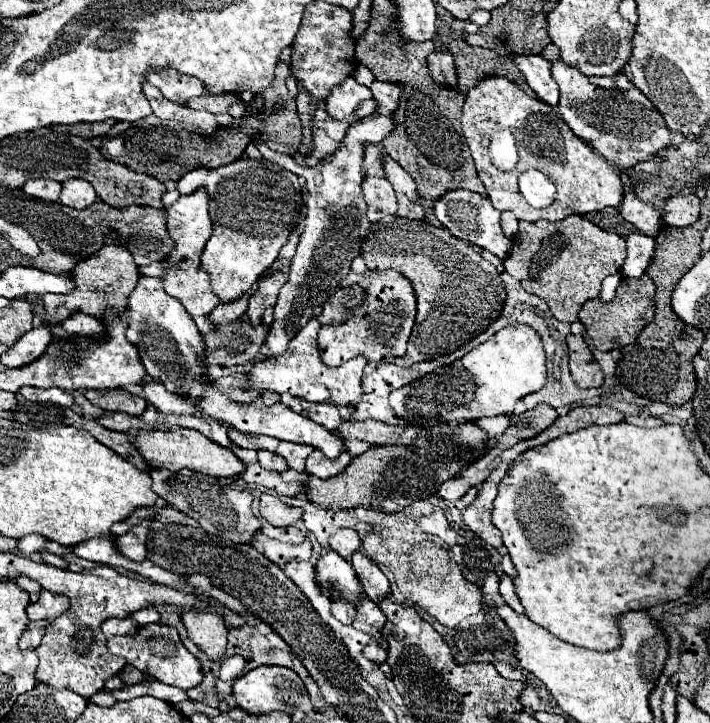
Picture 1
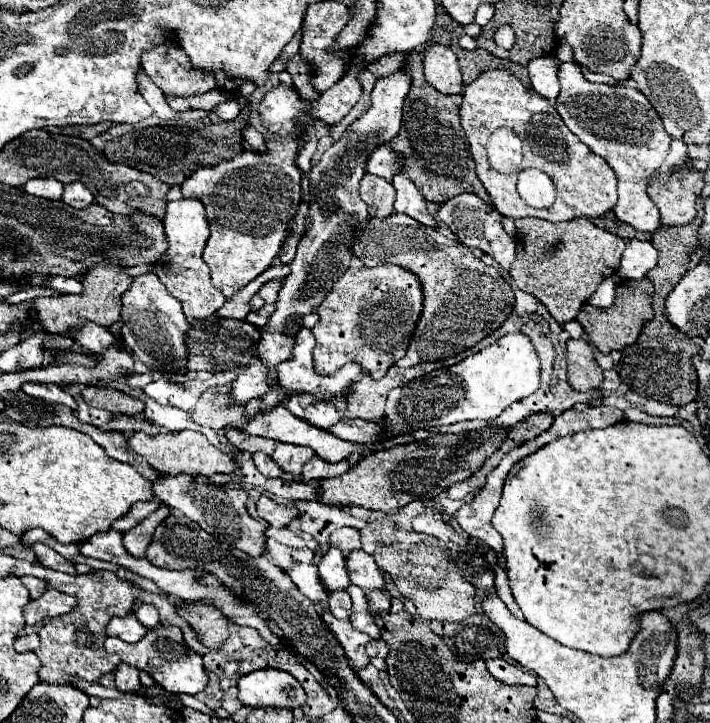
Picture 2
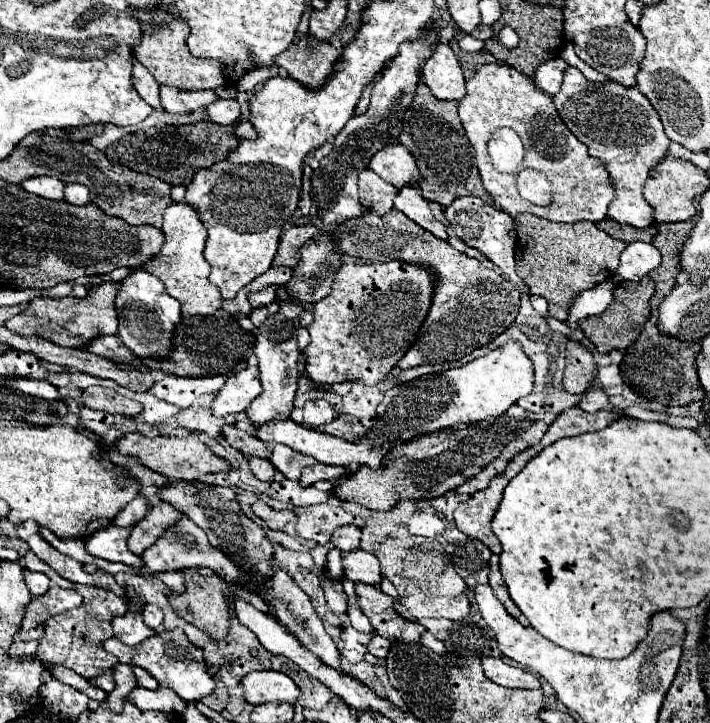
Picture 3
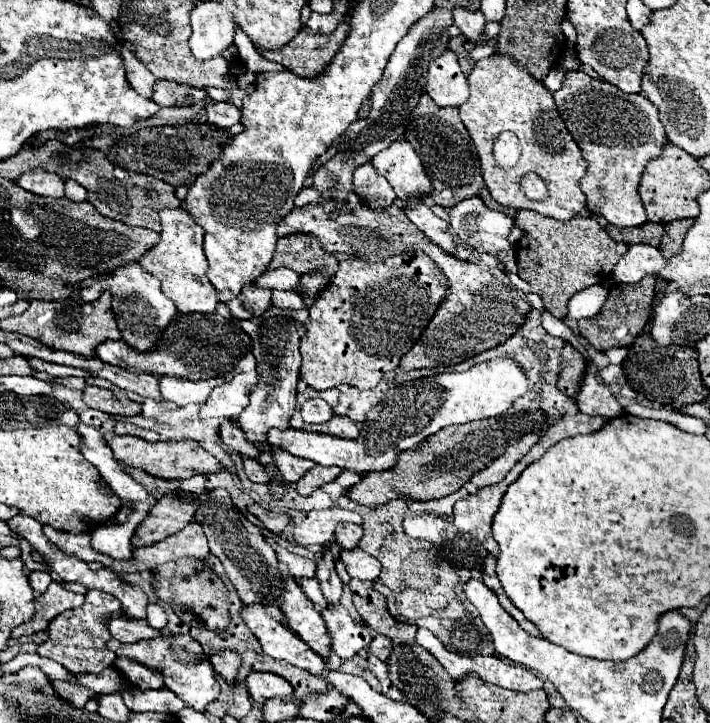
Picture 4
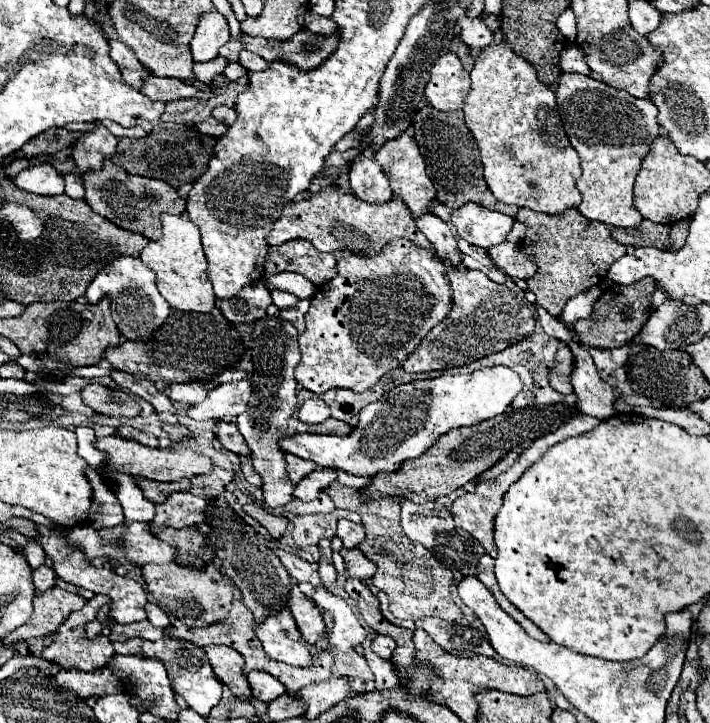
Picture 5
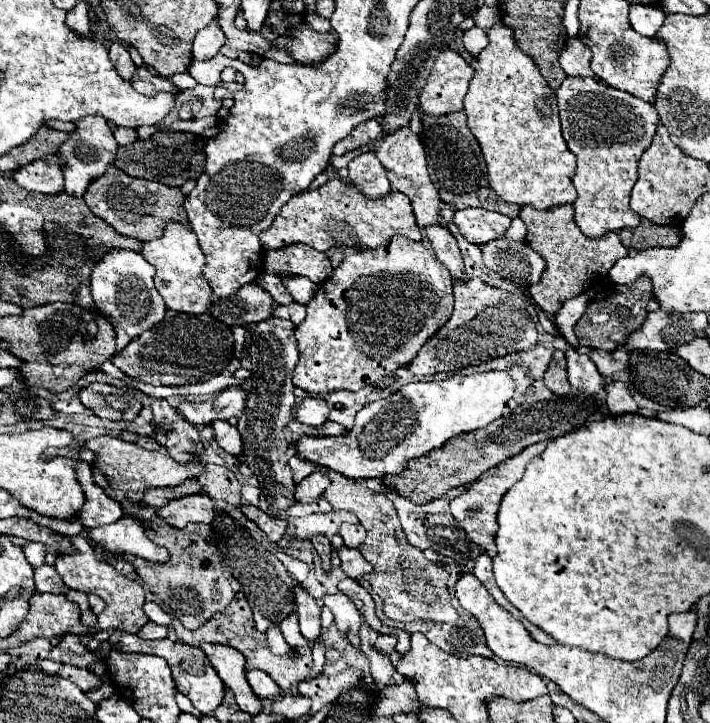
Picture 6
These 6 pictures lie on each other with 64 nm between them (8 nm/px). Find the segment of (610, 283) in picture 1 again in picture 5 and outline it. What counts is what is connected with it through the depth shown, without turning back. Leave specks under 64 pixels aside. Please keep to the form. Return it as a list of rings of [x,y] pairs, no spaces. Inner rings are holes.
[[[592,286],[592,288],[588,288],[588,290],[584,290],[582,294],[578,294],[578,298],[572,298],[572,300],[566,304],[566,308],[564,308],[562,316],[560,316],[562,322],[564,322],[568,328],[572,328],[572,324],[574,324],[576,320],[588,318],[588,316],[592,314],[594,302],[598,300],[600,294],[602,294],[602,288],[600,288],[600,286]]]

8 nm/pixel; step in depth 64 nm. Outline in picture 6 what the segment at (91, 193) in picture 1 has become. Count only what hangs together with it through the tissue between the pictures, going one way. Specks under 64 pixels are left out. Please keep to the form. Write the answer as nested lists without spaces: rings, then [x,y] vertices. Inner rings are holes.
[[[88,116],[88,120],[76,122],[78,128],[72,132],[70,140],[66,140],[58,150],[58,154],[64,156],[62,172],[64,172],[64,182],[66,182],[66,194],[76,196],[76,198],[82,198],[88,184],[104,172],[104,166],[114,162],[116,150],[118,150],[118,142],[112,130],[108,128],[106,120],[100,122],[100,118],[92,118],[92,116]],[[88,120],[98,120],[98,122],[88,122]]]

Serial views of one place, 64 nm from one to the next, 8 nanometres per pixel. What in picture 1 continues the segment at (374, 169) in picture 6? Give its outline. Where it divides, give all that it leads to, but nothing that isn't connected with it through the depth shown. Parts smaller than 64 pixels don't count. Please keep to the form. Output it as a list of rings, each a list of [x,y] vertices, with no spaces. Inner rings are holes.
[[[364,178],[362,182],[364,200],[368,204],[368,220],[372,224],[388,220],[390,216],[396,216],[398,204],[394,190],[386,178]]]

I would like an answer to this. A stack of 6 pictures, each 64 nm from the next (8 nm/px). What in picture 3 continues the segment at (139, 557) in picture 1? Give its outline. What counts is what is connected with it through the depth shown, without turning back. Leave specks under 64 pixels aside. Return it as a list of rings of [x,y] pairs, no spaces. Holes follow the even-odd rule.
[[[158,502],[148,514],[144,520],[140,520],[134,528],[132,528],[132,534],[128,538],[128,548],[140,556],[146,548],[150,548],[156,538],[168,528],[172,526],[178,518],[182,516],[182,512],[178,512],[176,508],[172,508],[170,504],[166,502]]]

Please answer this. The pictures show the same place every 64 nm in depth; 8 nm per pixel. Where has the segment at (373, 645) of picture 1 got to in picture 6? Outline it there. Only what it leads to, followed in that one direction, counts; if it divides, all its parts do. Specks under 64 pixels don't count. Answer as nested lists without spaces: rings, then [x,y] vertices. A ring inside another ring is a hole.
[[[380,634],[374,644],[374,648],[386,656],[390,656],[394,652],[394,646],[396,646],[396,636],[384,636],[384,634]]]

